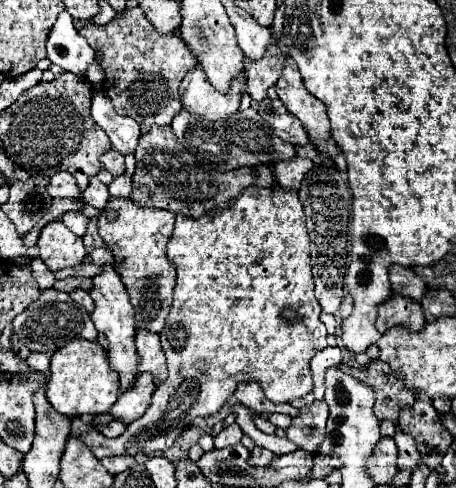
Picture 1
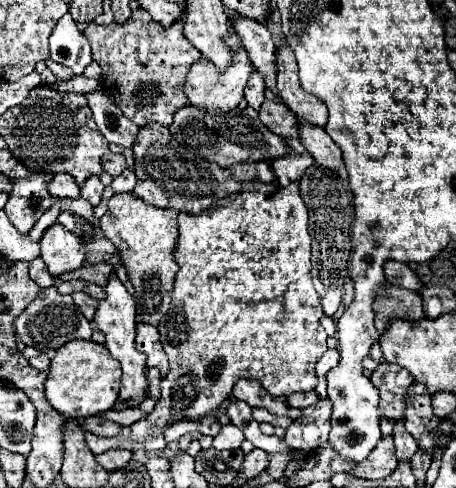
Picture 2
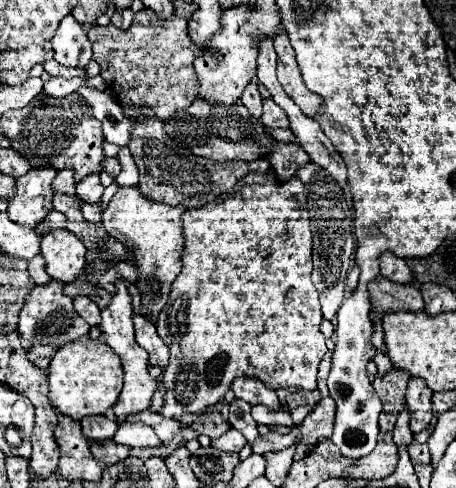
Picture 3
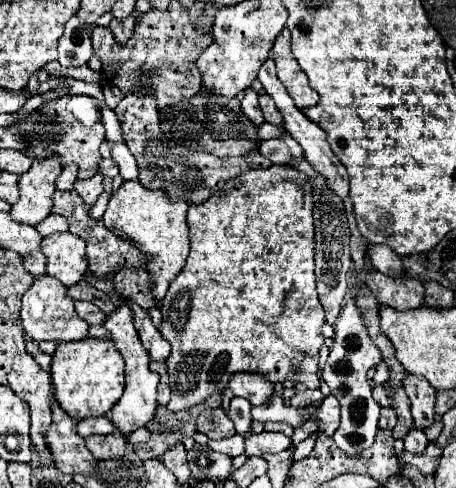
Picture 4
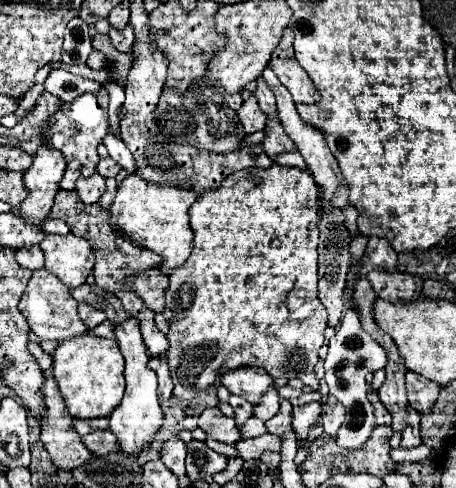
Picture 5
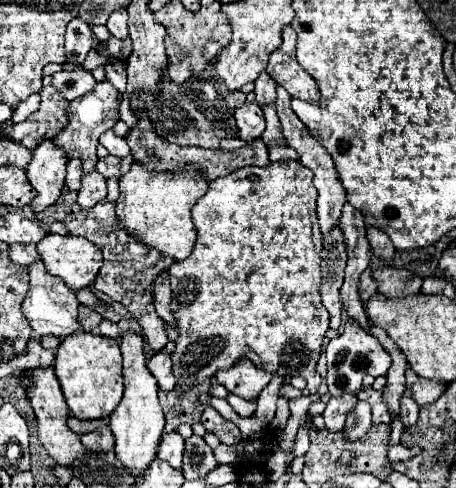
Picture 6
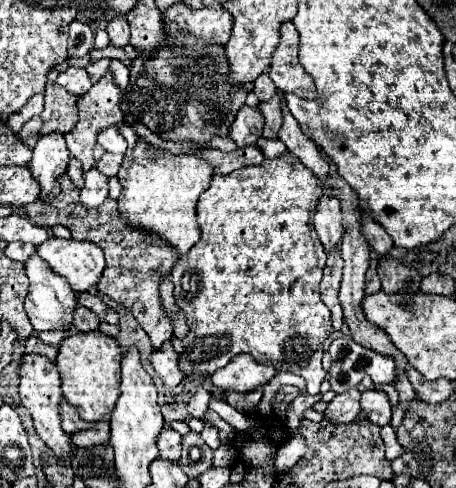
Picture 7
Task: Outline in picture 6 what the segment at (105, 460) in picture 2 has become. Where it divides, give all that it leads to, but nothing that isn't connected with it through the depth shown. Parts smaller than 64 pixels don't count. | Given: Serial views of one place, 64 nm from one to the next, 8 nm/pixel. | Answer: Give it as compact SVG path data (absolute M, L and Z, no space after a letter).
M104 424L98 430L86 432L80 436L80 442L84 444L86 450L112 450L112 432Z

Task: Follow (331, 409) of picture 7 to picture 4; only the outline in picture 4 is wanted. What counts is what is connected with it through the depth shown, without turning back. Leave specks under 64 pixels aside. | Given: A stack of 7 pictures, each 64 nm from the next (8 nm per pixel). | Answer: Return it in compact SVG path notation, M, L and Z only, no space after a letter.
M330 394L322 400L322 404L316 410L316 418L320 418L320 432L326 436L332 436L340 424L340 404L338 400Z

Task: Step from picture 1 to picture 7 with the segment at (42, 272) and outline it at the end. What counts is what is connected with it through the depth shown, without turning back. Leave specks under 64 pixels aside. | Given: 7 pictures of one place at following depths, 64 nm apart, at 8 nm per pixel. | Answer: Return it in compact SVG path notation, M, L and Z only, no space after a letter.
M10 242L8 246L6 246L6 256L8 258L12 258L12 260L16 260L16 262L26 262L28 260L28 256L30 254L34 254L36 252L36 248L32 246L32 244L24 244L24 242Z

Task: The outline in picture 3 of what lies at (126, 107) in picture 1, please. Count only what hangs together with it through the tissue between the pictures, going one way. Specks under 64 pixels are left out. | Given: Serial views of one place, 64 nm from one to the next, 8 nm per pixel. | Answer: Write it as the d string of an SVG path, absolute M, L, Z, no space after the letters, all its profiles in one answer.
M174 2L174 14L166 20L158 18L152 10L140 10L128 32L118 30L114 24L92 24L88 38L92 42L94 60L102 68L106 88L124 112L136 112L136 108L156 108L160 120L168 120L174 110L188 108L198 96L198 78L194 72L194 58L204 50L192 42L188 34L188 20L196 12L194 4Z

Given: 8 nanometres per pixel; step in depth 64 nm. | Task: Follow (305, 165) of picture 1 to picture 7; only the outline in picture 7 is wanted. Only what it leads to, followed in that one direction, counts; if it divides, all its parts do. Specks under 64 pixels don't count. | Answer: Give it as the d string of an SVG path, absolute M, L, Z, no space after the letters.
M276 94L274 98L258 104L258 110L264 116L264 138L270 138L270 140L274 138L276 140L276 132L282 126L282 108L280 108L280 102L282 102L282 96Z

